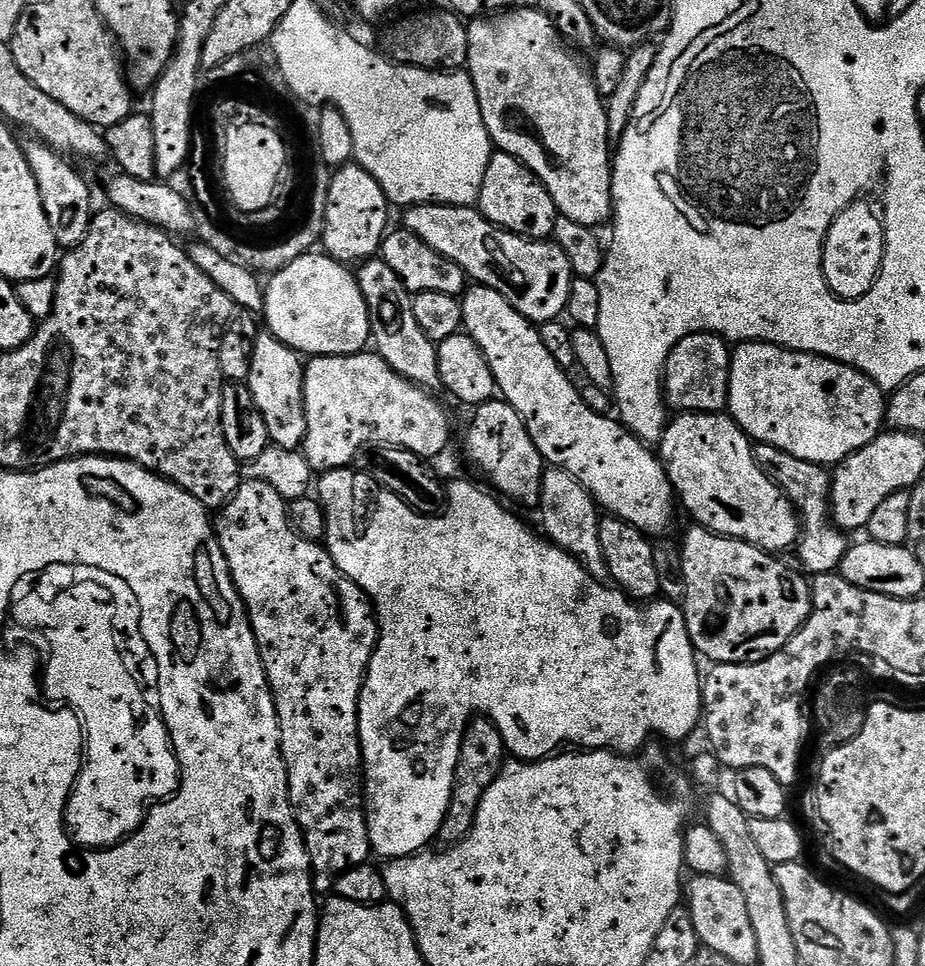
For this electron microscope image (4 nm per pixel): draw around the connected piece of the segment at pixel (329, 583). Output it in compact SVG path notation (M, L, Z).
M245 479L240 489L232 496L232 501L224 505L219 516L214 524L214 535L226 558L228 569L232 572L236 589L244 600L244 609L248 612L254 638L260 647L262 666L268 675L268 684L272 687L272 697L276 703L280 723L280 753L284 755L284 765L288 771L288 797L292 803L292 811L296 813L296 821L300 824L300 831L304 834L304 845L310 854L312 886L317 893L331 893L335 889L336 880L342 874L346 874L346 870L357 868L359 864L367 864L370 860L360 750L360 694L364 691L364 678L370 672L372 655L378 650L378 612L363 588L358 587L355 580L351 580L347 574L341 572L340 566L334 562L331 551L323 543L302 538L292 528L292 524L288 521L288 504L278 490L274 490L267 482Z

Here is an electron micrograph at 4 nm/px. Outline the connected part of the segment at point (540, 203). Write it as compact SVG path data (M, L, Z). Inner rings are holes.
M499 150L493 151L486 166L486 178L482 178L478 211L491 224L525 236L528 240L549 239L556 228L556 220L558 221L554 198L550 198L543 182L518 158Z

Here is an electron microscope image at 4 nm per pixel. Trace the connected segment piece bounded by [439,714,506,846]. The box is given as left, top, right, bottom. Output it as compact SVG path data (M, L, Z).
M480 714L469 720L458 754L458 766L454 770L454 782L446 818L440 827L439 839L445 840L443 842L445 845L458 844L470 834L474 818L478 814L478 806L482 802L482 794L490 790L490 786L498 778L506 763L504 739L506 739L505 733L500 732L496 723L487 716Z

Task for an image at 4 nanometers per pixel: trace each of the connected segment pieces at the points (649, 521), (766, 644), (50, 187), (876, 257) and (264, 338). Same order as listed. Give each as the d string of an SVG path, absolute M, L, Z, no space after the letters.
M472 286L465 291L462 297L464 306L464 326L463 331L471 336L472 340L482 350L482 354L486 358L486 362L490 366L490 370L496 379L496 386L499 395L510 406L514 406L514 410L518 410L518 414L522 418L522 422L526 426L526 430L530 434L530 438L534 438L534 446L538 446L538 450L545 458L545 461L551 467L561 468L569 472L571 476L580 484L583 484L584 489L596 499L597 505L605 513L616 516L619 520L624 520L627 524L633 524L635 528L639 528L645 534L653 534L652 532L664 532L672 524L672 511L678 508L677 501L674 499L674 489L672 481L668 478L667 467L662 463L659 455L655 451L652 452L645 441L640 440L638 437L632 435L619 419L613 418L611 415L599 416L594 410L590 410L590 406L586 406L581 389L575 388L572 385L572 380L565 369L558 366L558 362L554 362L554 358L550 358L550 354L546 351L546 346L542 346L542 338L539 331L534 327L531 320L525 318L522 314L518 314L518 310L514 310L514 306L510 306L510 302L506 302L506 298L502 298L502 294L498 294L498 290L490 290L483 286Z
M692 526L684 536L684 545L678 548L680 569L684 572L685 594L683 627L690 634L697 653L712 664L753 664L772 656L802 625L812 612L812 590L809 581L795 567L787 568L783 559L771 552L763 552L745 540L731 540L717 536L706 528Z
M25 139L22 147L26 162L34 174L34 182L38 182L38 194L42 194L42 210L46 210L46 222L50 222L50 230L54 230L57 245L64 250L76 248L86 238L94 215L92 192L87 182L68 165L71 163L63 155L53 152L39 140Z
M857 202L844 208L834 218L824 236L824 280L830 291L841 300L860 300L880 277L884 261L884 222L879 211Z
M262 332L256 339L251 374L246 383L255 405L263 414L269 441L277 448L297 451L303 445L308 429L304 406L304 369L301 355L271 333Z

